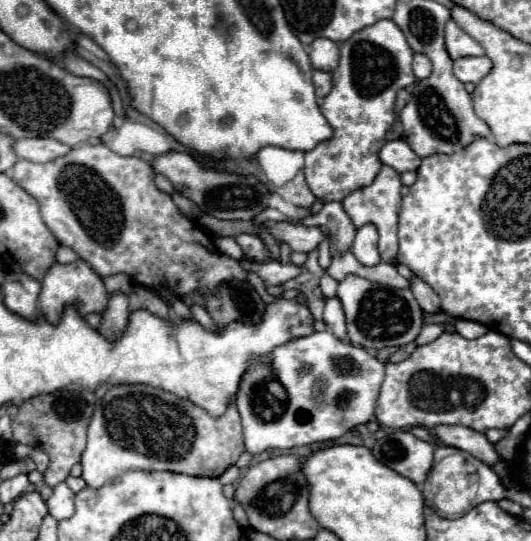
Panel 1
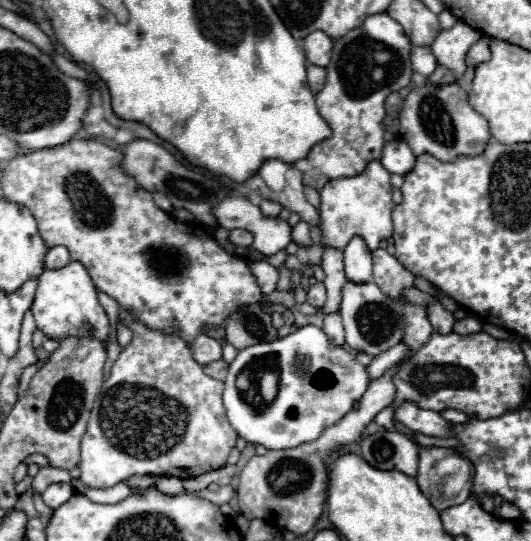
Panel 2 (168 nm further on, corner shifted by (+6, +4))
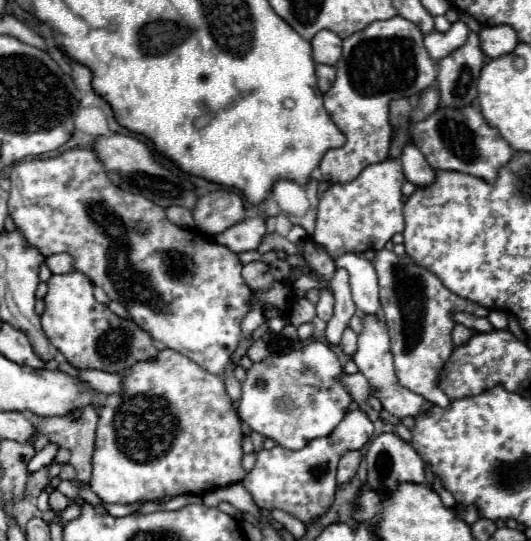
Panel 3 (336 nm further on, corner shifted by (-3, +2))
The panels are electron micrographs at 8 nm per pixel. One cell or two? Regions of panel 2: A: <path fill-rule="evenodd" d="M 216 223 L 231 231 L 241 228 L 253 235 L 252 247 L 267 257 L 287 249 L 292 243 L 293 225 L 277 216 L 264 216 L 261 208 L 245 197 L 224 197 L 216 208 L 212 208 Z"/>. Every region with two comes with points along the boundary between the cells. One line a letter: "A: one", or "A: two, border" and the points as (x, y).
A: one

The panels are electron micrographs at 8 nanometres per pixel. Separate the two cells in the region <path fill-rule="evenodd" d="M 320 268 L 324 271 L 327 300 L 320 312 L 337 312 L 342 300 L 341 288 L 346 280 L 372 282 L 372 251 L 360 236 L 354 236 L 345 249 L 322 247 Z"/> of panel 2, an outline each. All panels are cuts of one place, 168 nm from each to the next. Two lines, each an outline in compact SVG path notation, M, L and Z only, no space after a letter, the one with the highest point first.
M354 236L345 246L344 269L347 280L351 280L351 282L372 282L372 251L360 236Z
M322 247L320 268L324 271L324 283L327 290L327 300L320 312L328 314L337 312L342 300L341 288L347 277L344 269L344 249Z

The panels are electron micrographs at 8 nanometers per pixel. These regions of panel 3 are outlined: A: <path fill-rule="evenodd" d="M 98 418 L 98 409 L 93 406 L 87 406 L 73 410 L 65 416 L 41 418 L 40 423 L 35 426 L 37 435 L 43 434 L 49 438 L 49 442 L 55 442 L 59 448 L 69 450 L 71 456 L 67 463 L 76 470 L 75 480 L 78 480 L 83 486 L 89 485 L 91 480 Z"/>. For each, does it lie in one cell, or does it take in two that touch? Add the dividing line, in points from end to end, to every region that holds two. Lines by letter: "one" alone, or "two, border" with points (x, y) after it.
A: one

